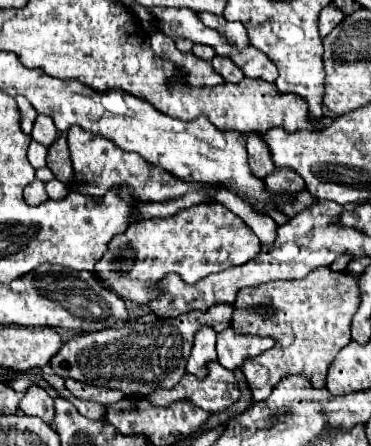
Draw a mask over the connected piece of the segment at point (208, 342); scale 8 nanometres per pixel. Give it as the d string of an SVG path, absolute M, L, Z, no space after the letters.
M201 327L199 335L195 337L191 361L187 363L187 373L195 375L197 379L203 379L207 375L207 363L217 361L215 337L217 337L217 333L211 327Z

